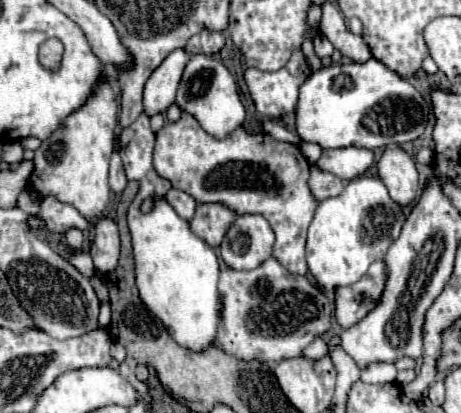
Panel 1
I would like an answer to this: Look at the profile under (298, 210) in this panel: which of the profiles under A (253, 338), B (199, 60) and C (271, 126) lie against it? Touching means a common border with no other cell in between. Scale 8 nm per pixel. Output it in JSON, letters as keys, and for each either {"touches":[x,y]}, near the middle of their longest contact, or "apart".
{"A":{"touches":[287,268]},"B":{"touches":[206,131]},"C":{"touches":[280,141]}}

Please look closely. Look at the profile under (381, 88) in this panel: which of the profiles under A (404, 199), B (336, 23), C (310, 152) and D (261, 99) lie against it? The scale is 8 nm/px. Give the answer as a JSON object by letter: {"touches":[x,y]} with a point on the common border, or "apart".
{"A":{"touches":[388,146]},"B":{"touches":[358,61]},"C":{"touches":[314,142]},"D":{"touches":[298,92]}}

